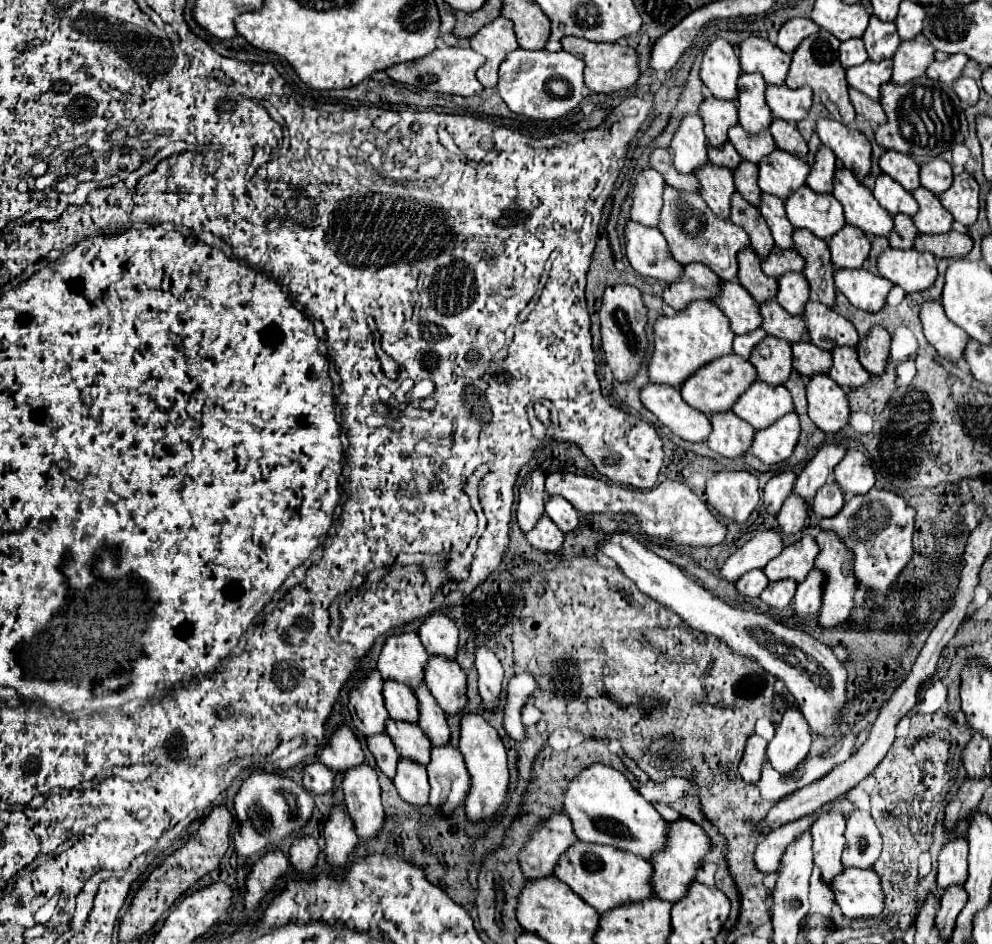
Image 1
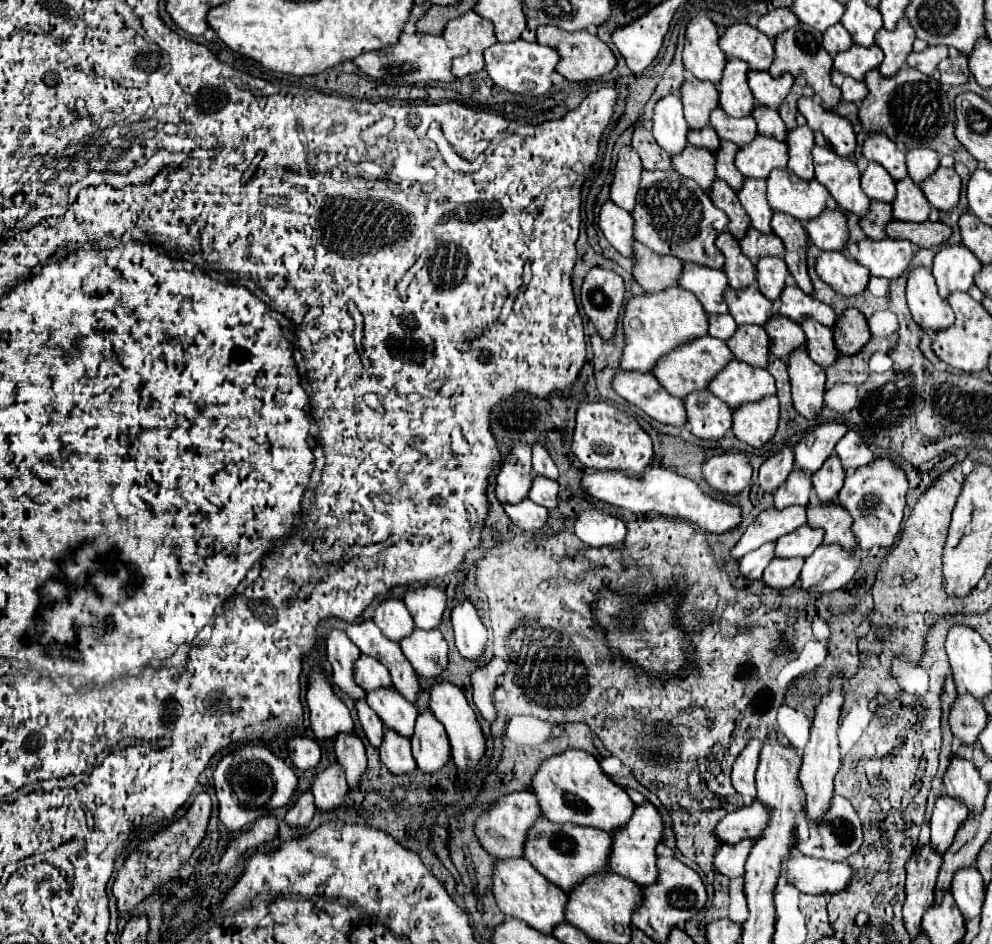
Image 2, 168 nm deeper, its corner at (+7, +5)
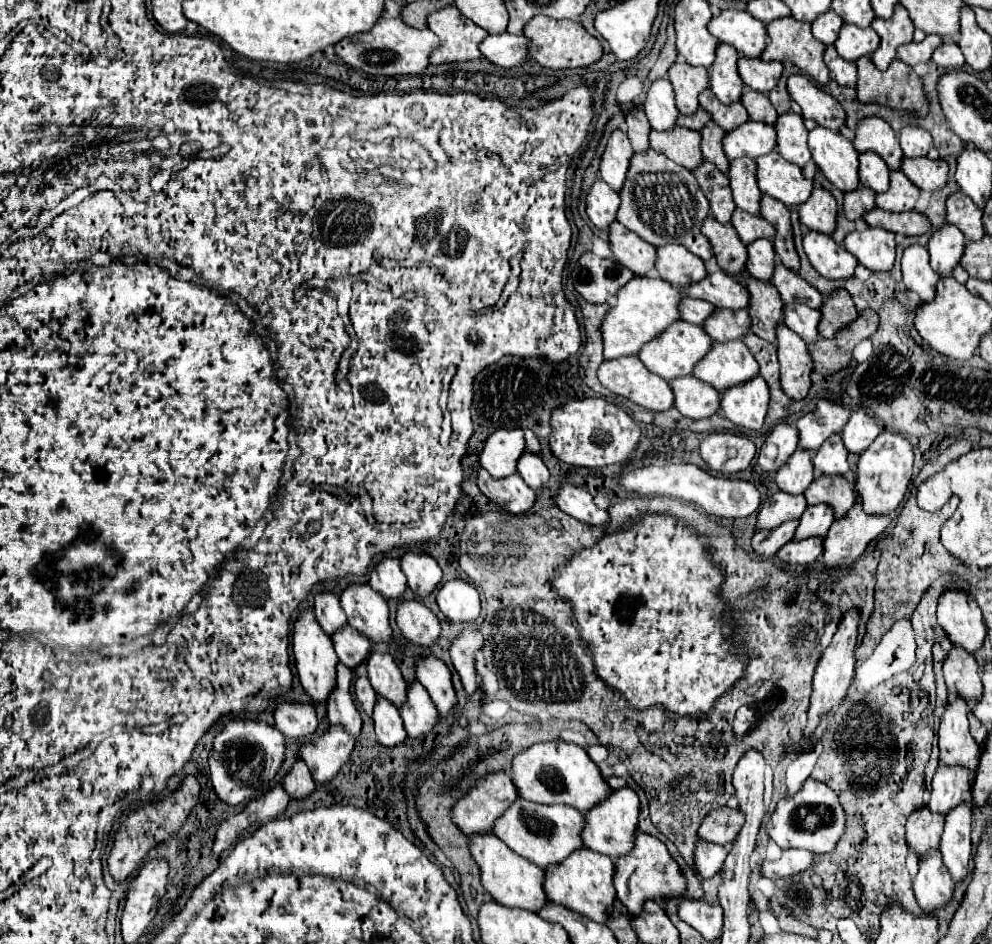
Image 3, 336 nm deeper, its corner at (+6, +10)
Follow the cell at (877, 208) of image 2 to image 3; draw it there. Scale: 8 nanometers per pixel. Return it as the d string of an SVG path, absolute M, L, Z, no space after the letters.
M859 187L857 191L851 191L845 195L845 217L851 221L861 221L865 217L865 213L869 213L871 209L875 209L875 191L867 189L867 187Z

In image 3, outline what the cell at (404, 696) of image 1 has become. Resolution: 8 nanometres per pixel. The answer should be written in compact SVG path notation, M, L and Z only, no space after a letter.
M349 625L339 629L339 633L335 633L333 645L339 661L349 669L367 663L371 655L371 643L361 633L355 633L355 629L351 629Z

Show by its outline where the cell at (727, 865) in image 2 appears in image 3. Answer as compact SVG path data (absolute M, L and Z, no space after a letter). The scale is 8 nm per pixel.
M699 841L695 849L695 869L703 879L709 879L723 871L723 863L729 851L723 845L715 845L709 841Z

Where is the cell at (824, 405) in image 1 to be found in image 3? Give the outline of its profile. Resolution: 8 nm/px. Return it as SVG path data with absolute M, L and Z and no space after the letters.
M781 325L777 329L777 351L783 391L795 401L805 399L811 389L813 373L813 359L805 341L797 333L791 333L787 325Z

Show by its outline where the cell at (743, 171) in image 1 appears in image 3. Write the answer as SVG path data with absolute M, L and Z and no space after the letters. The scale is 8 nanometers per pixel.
M711 123L711 125L705 125L703 131L701 131L701 151L703 151L703 157L711 163L717 165L717 169L721 169L723 173L729 171L729 159L725 157L725 151L723 151L723 137L725 137L725 131Z

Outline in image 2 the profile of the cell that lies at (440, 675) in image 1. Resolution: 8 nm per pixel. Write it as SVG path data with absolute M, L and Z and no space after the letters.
M418 630L402 640L402 652L424 678L436 678L448 664L448 644L440 630Z

